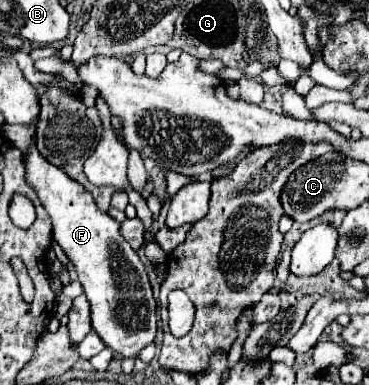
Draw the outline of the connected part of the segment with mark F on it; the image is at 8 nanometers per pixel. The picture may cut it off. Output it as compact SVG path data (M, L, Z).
M36 142L30 144L24 154L24 168L26 182L34 188L44 210L52 218L54 240L74 264L78 280L84 286L84 294L92 306L92 328L114 352L124 358L136 356L156 338L158 306L152 296L148 272L132 246L124 240L120 222L108 212L102 212L80 182L72 180L62 168L50 164L36 148Z

